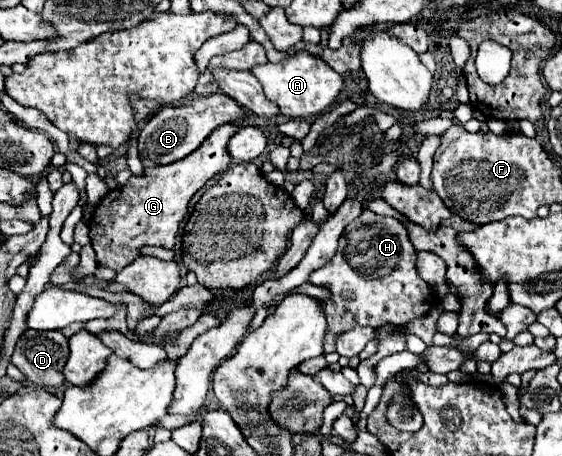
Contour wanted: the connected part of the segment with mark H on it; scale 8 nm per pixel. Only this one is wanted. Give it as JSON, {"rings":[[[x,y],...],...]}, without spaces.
{"rings":[[[363,209],[361,217],[349,223],[339,237],[335,257],[321,269],[315,269],[307,279],[331,293],[331,299],[319,301],[327,317],[325,353],[335,351],[335,339],[357,325],[373,329],[383,325],[405,327],[409,321],[427,315],[435,305],[435,299],[431,287],[419,277],[415,263],[417,249],[413,247],[407,229],[393,217]]]}

